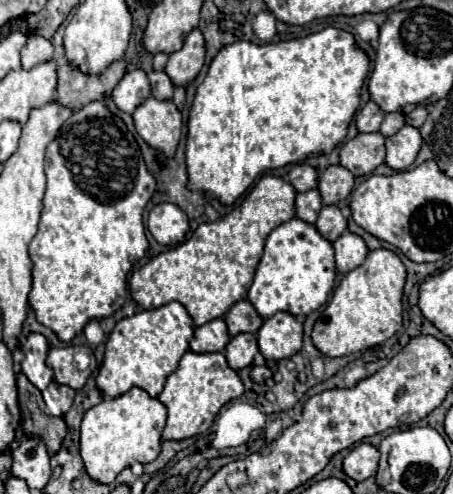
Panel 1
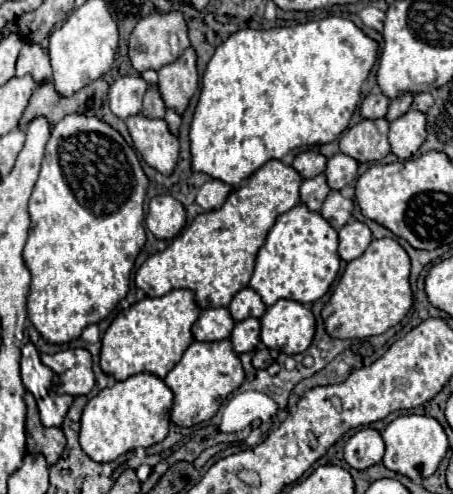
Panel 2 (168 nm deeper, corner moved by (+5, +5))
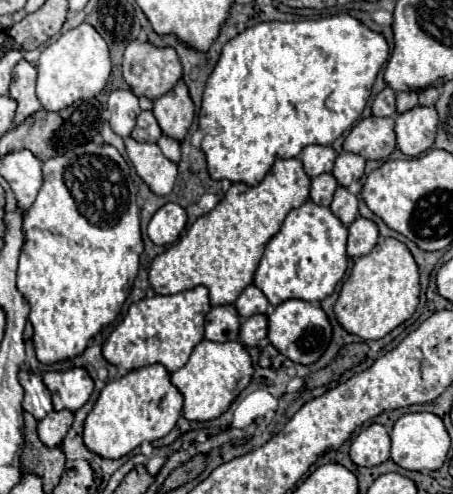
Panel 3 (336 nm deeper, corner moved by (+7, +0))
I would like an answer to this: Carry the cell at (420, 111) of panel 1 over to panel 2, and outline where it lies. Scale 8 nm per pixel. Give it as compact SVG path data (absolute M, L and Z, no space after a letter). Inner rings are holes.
M421 92L421 94L415 94L411 108L419 110L419 112L427 112L431 104L433 104L433 96L429 92Z

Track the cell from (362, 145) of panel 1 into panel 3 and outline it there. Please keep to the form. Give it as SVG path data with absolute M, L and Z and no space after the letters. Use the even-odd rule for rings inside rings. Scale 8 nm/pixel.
M391 117L361 119L345 137L343 149L365 159L387 159L395 149L395 121Z

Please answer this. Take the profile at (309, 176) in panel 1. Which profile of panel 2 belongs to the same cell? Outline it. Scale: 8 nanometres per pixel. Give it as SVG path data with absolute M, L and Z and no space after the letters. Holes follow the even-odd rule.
M301 152L301 154L297 154L295 156L295 160L293 160L293 168L301 174L301 178L315 178L315 176L319 176L323 170L325 170L325 162L327 162L327 158L325 156L321 156L319 152Z

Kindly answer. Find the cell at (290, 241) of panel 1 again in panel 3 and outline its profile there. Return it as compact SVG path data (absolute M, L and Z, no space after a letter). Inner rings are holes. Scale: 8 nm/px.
M311 199L305 201L287 215L281 231L267 243L255 273L255 285L265 293L271 305L279 305L287 299L323 301L335 291L347 271L347 235L347 227L329 207L317 205Z

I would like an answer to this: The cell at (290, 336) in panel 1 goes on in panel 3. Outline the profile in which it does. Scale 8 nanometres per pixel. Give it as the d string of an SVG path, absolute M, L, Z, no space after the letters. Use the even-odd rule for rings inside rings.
M287 299L269 315L269 341L279 353L289 357L293 363L311 365L315 363L331 343L331 323L319 305L303 299Z

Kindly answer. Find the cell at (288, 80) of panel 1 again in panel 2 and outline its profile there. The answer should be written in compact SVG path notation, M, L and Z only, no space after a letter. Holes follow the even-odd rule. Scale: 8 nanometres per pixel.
M329 16L323 20L315 20L315 22L307 22L307 24L299 24L299 26L287 26L287 28L271 28L271 30L239 30L235 34L231 34L221 46L217 46L213 58L207 64L207 70L203 74L203 86L201 86L201 94L199 94L199 102L195 106L195 114L193 114L193 122L191 122L191 130L189 130L189 140L191 140L191 168L195 172L203 172L209 174L215 180L221 180L233 188L237 188L245 178L249 178L257 168L261 168L265 162L269 160L281 160L285 154L297 150L297 148L313 148L313 146L321 146L327 144L331 140L335 140L347 126L351 120L351 114L355 112L359 100L361 100L361 86L367 80L373 64L377 60L377 42L367 38L351 20L345 18L337 18L337 16Z

